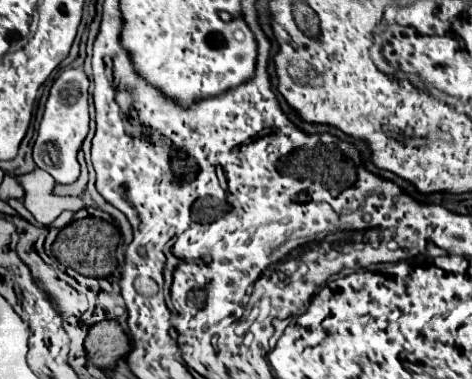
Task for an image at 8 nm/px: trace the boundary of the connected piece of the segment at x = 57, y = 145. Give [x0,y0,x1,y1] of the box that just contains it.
[33,68,89,184]

